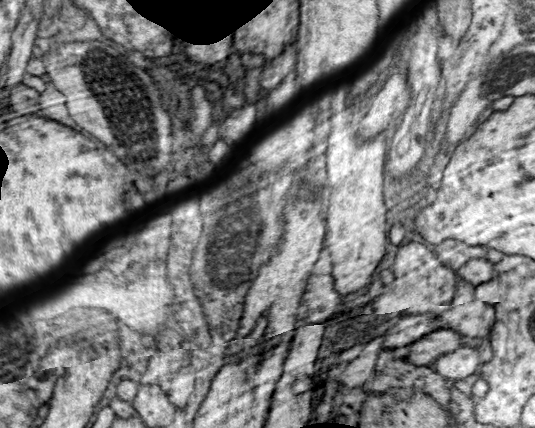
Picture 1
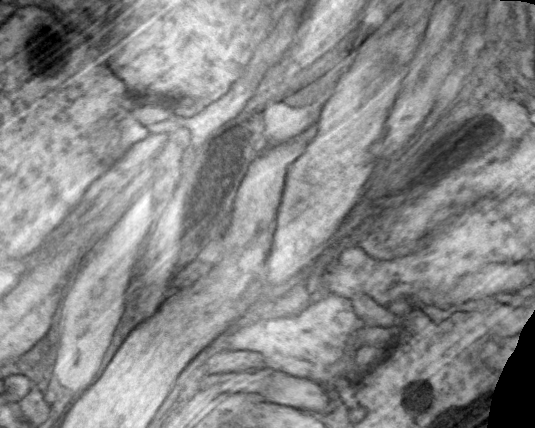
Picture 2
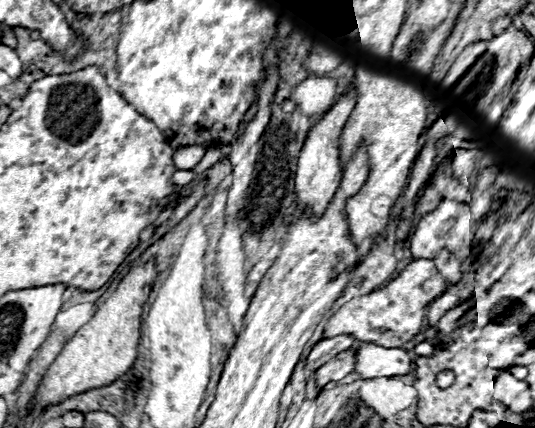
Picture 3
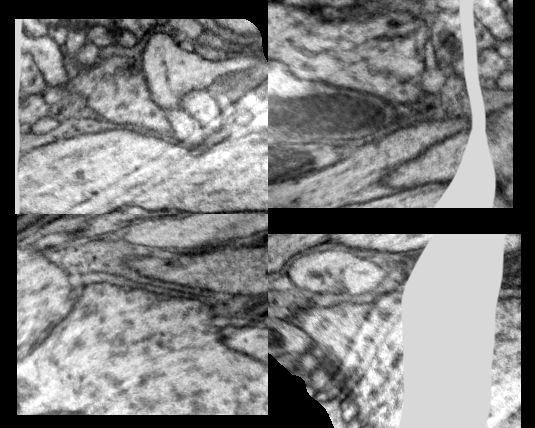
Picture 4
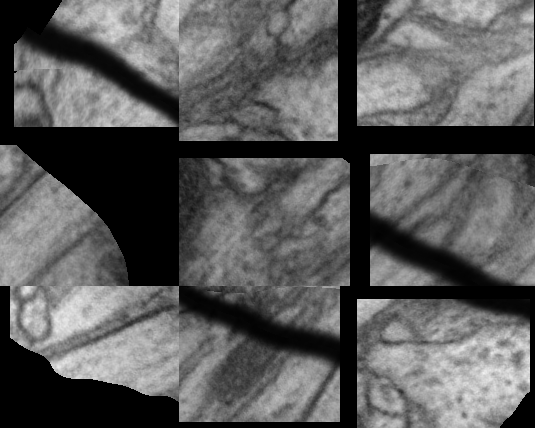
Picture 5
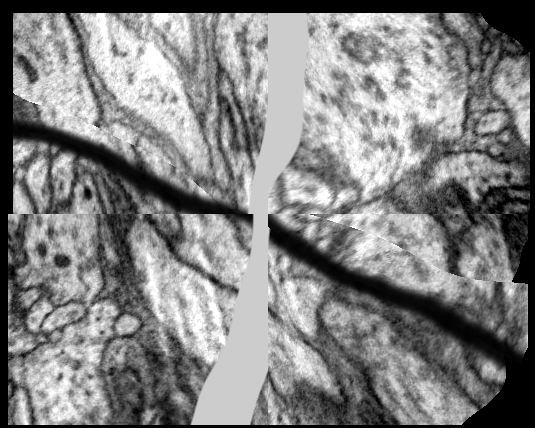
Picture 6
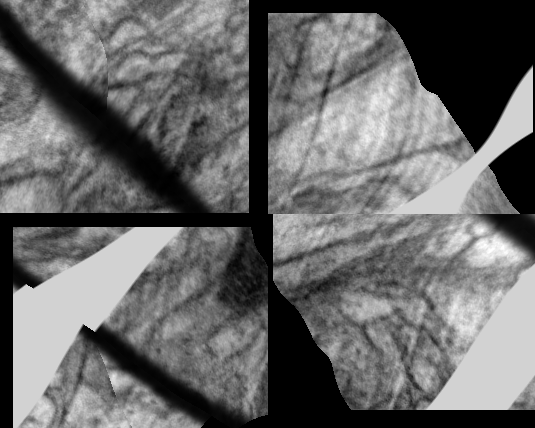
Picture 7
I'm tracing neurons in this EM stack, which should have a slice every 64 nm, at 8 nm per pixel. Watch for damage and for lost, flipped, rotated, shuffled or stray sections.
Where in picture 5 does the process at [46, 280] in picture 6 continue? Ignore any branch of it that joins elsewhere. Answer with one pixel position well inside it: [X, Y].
[319, 118]

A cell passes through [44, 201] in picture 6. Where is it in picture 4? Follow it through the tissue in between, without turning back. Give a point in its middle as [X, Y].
[200, 103]

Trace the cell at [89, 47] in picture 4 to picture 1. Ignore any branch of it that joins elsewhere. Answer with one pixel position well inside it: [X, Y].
[476, 271]

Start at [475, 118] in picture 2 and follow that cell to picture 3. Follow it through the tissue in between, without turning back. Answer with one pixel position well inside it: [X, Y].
[480, 85]

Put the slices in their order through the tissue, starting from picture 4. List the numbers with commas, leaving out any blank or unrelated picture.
4, 3, 2, 6, 5, 7, 1

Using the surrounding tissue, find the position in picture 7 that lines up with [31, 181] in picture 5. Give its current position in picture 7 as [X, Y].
[388, 50]

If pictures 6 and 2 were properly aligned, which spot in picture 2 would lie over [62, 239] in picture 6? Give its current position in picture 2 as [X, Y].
[310, 350]

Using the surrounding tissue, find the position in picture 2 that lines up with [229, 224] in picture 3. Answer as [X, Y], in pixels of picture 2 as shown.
[178, 199]

